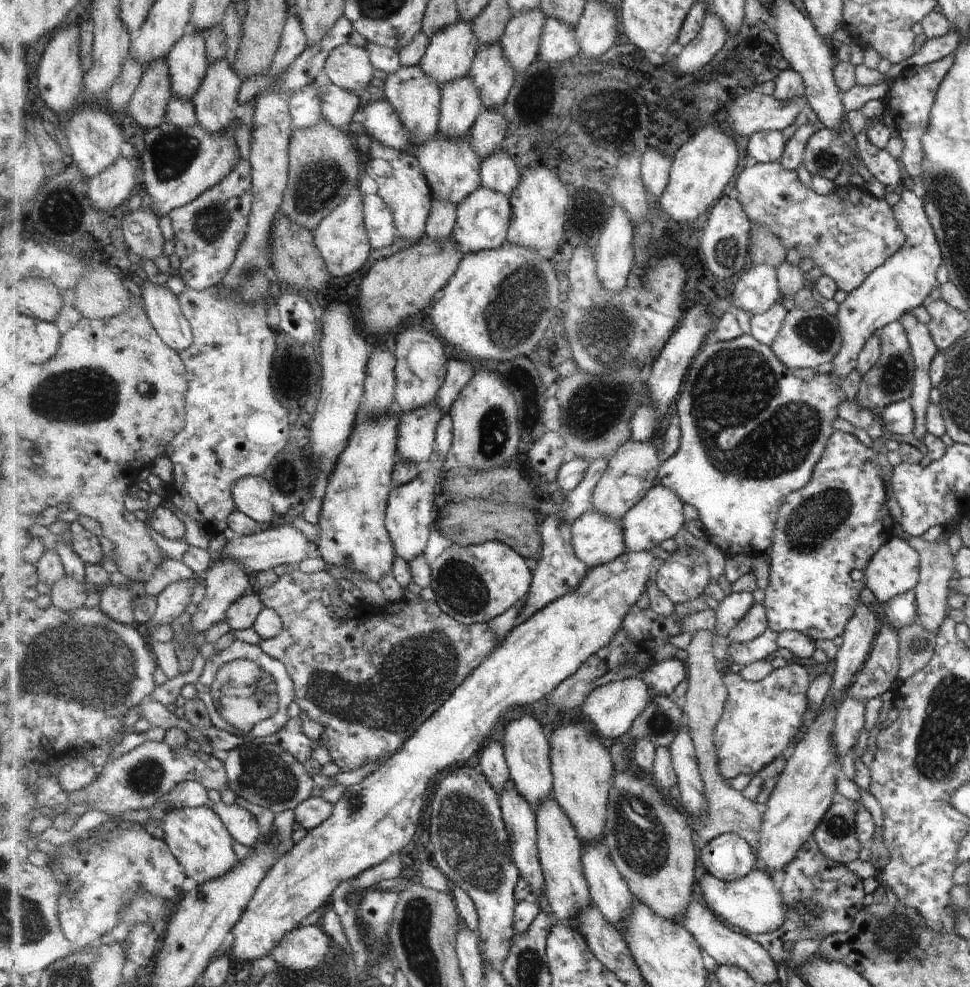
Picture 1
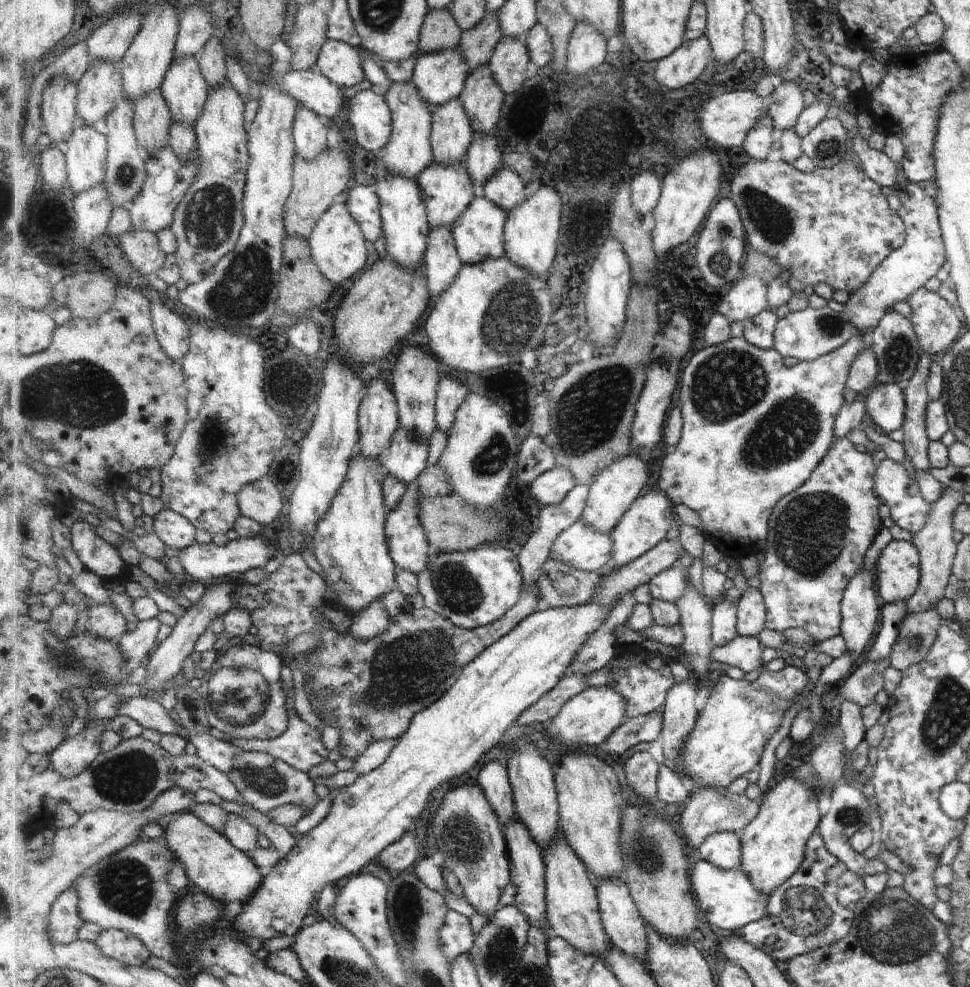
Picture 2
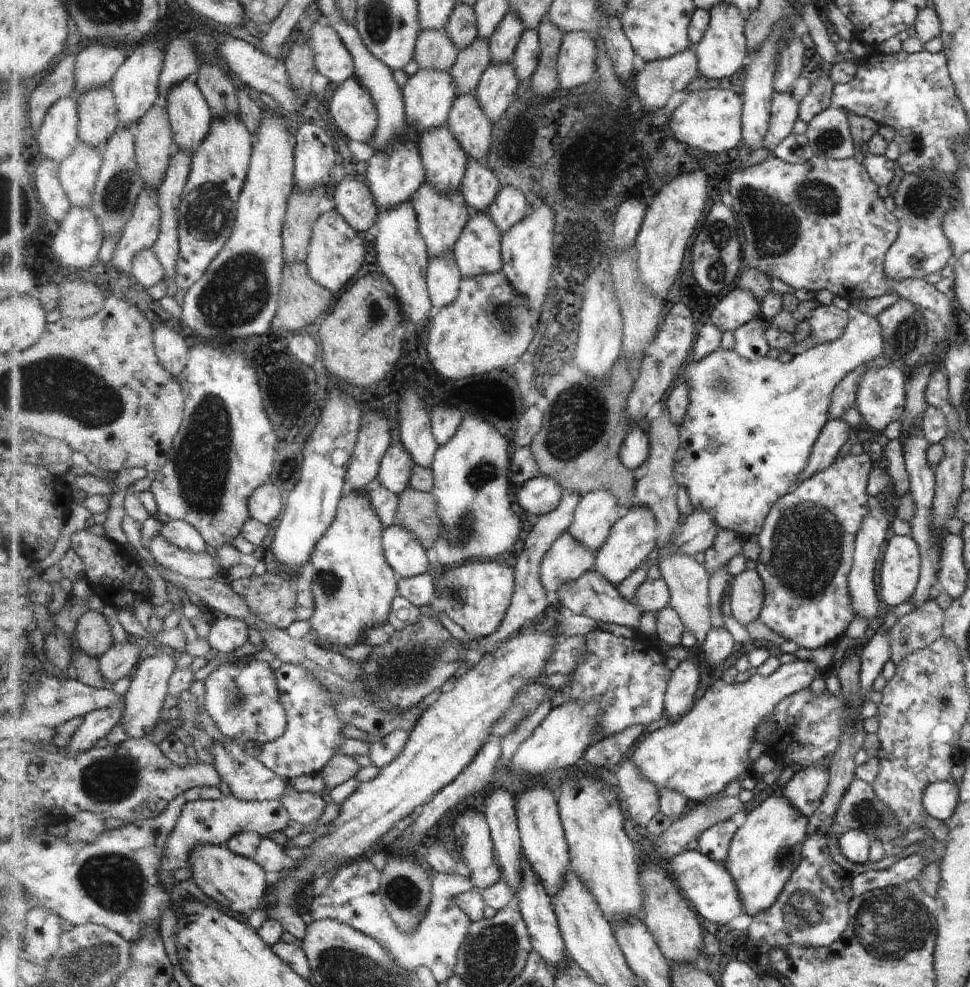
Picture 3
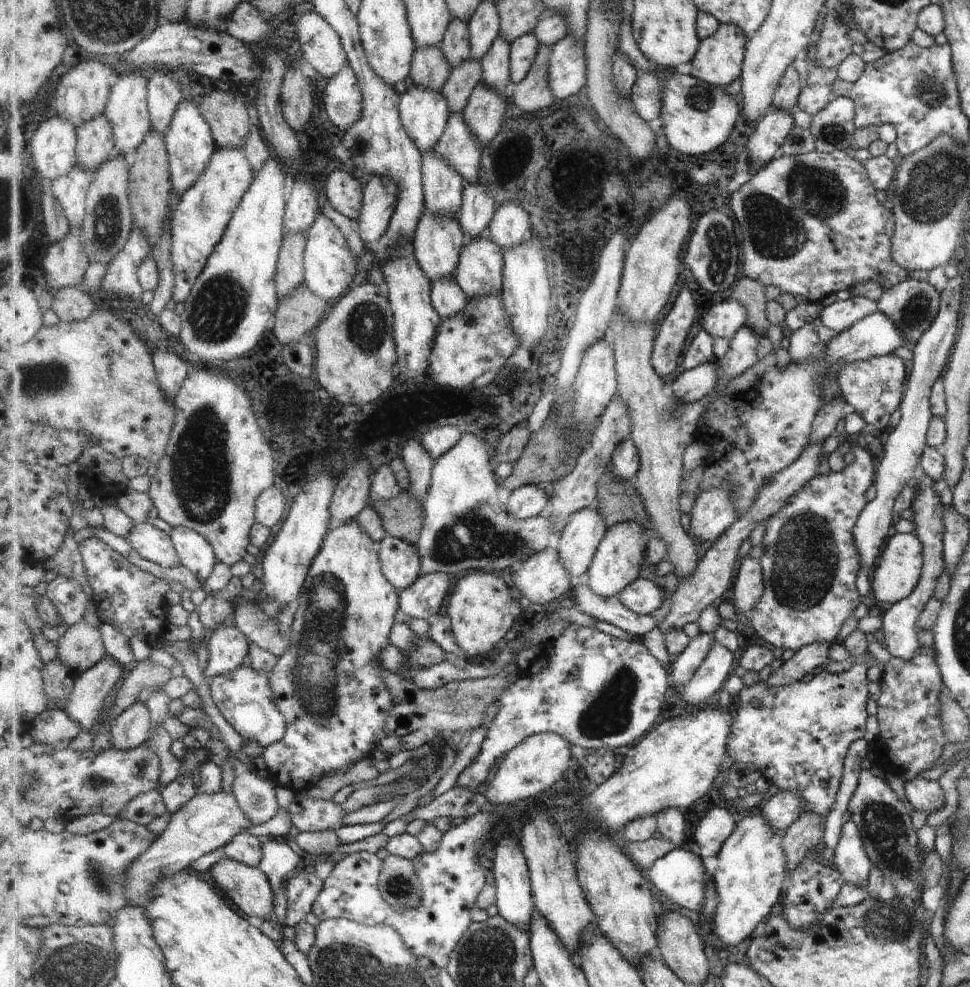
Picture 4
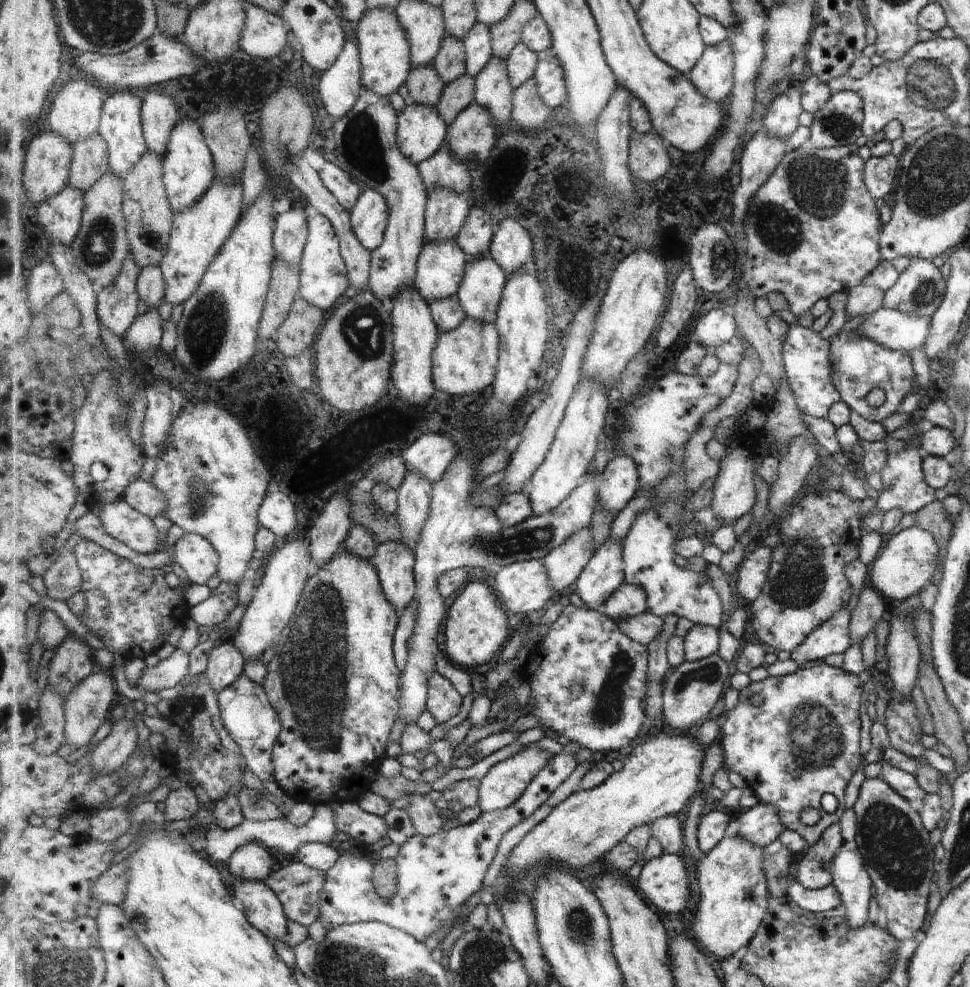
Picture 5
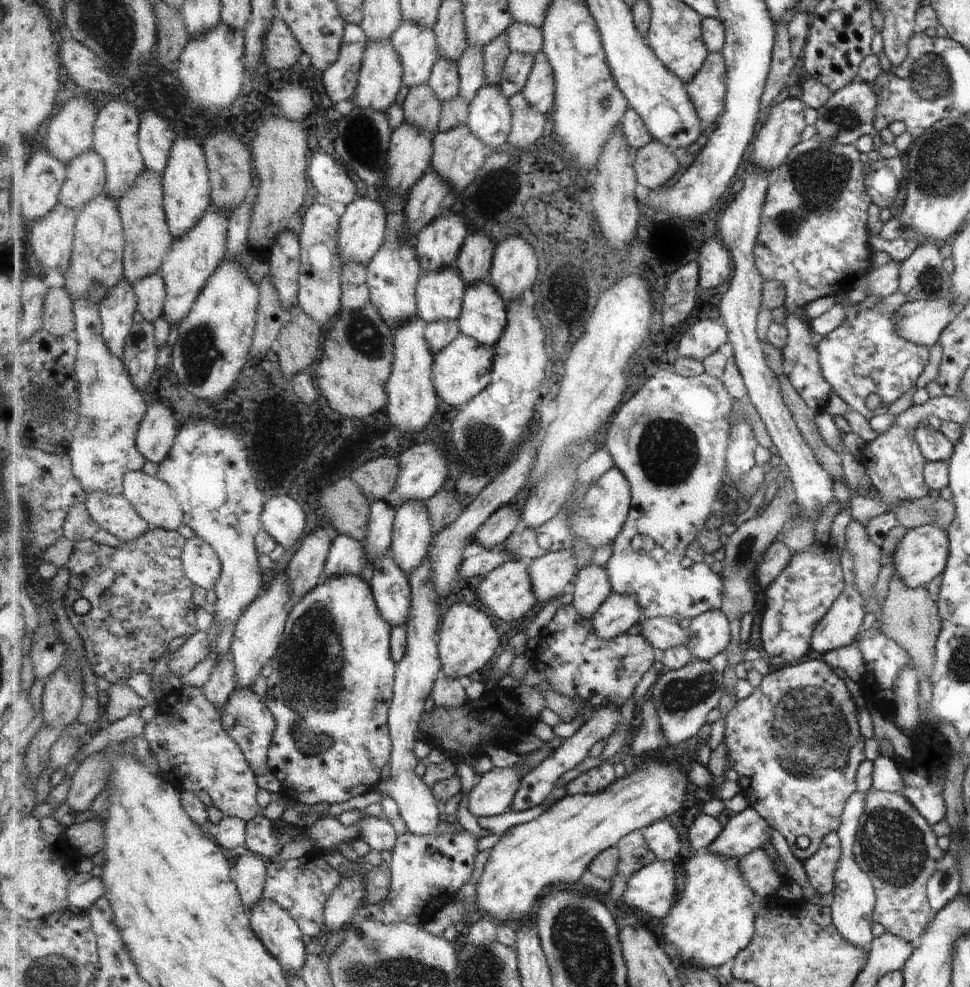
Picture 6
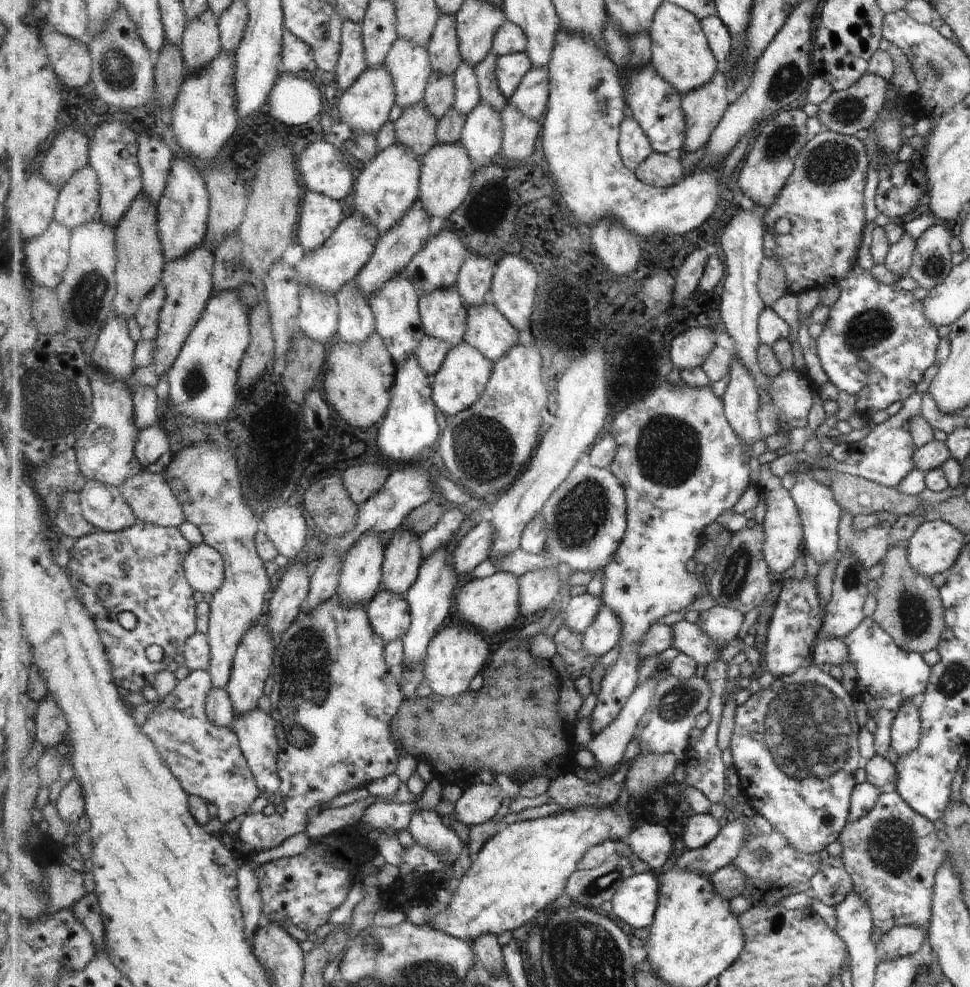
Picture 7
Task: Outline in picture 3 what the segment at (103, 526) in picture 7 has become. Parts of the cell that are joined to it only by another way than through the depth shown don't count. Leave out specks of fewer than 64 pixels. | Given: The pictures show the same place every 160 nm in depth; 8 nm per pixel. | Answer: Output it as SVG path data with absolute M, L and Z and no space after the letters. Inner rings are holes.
M162 535L151 540L146 548L160 566L190 578L211 579L222 569L219 560L211 554L183 550Z

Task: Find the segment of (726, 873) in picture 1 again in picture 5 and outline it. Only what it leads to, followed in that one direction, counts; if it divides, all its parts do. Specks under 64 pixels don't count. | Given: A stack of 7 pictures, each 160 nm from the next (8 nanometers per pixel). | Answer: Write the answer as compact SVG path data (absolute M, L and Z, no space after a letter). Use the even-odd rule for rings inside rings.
M721 807L701 818L698 826L698 843L705 854L714 850L733 830L734 824Z

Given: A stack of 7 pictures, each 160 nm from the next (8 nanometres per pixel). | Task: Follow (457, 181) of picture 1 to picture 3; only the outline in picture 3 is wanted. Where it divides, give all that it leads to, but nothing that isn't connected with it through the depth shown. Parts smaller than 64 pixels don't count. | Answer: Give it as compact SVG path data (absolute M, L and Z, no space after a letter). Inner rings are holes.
M426 183L421 186L411 202L420 220L420 232L427 242L430 258L449 254L449 250L454 250L457 240L461 238L473 214L473 210L465 202L464 195L460 191L443 194L441 190L437 190L437 187Z

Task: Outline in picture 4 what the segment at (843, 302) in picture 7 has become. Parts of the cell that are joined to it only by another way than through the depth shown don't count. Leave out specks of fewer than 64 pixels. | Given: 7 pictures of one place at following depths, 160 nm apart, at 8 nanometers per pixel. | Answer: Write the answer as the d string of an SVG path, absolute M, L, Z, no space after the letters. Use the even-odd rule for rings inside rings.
M896 354L871 356L866 360L843 364L835 376L841 398L849 406L853 406L855 413L868 428L880 431L888 426L890 415L898 411L899 402L903 397L903 382L905 382L903 360L896 358Z

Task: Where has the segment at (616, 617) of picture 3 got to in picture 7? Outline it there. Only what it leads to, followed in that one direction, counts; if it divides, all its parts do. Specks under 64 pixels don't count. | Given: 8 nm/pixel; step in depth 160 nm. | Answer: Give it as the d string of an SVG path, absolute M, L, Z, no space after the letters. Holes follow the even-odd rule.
M683 620L672 625L672 630L675 632L673 647L681 653L687 653L698 664L704 664L707 668L714 660L719 659L719 650L723 647L714 643L699 625Z

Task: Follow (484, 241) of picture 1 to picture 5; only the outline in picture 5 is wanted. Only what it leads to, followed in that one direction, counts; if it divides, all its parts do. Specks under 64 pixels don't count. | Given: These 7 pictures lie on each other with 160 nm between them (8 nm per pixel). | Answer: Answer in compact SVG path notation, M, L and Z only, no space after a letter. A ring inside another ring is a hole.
M490 255L468 262L467 266L456 298L467 314L466 318L496 324L508 274Z

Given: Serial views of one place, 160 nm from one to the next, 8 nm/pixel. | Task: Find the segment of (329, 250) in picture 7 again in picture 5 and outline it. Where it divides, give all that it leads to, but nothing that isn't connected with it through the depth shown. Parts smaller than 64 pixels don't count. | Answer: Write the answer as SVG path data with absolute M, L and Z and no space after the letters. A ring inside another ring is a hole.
M364 187L351 214L351 228L365 248L373 252L385 241L389 223L389 206L377 190Z

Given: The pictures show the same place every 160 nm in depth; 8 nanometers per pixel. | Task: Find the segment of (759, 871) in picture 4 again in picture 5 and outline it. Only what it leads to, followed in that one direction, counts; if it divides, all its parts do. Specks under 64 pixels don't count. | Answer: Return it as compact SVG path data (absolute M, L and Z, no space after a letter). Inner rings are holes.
M736 831L698 862L697 880L701 898L693 920L693 934L705 949L727 958L749 946L768 914L768 879L764 871L765 848L752 843Z

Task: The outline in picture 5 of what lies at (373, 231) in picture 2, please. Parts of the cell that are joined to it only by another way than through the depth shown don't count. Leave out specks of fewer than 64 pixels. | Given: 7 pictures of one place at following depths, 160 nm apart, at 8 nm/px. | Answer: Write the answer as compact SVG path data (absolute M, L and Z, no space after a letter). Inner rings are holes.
M325 161L319 170L319 176L323 185L339 200L339 203L347 211L353 211L357 202L360 201L363 185L354 180L347 171L343 171L331 162Z

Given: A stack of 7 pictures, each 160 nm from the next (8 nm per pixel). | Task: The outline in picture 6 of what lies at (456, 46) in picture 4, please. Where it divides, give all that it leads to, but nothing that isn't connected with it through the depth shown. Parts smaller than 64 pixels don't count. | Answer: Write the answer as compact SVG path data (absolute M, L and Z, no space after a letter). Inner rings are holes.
M441 56L434 66L428 85L439 102L451 101L460 93L461 75L458 61Z

